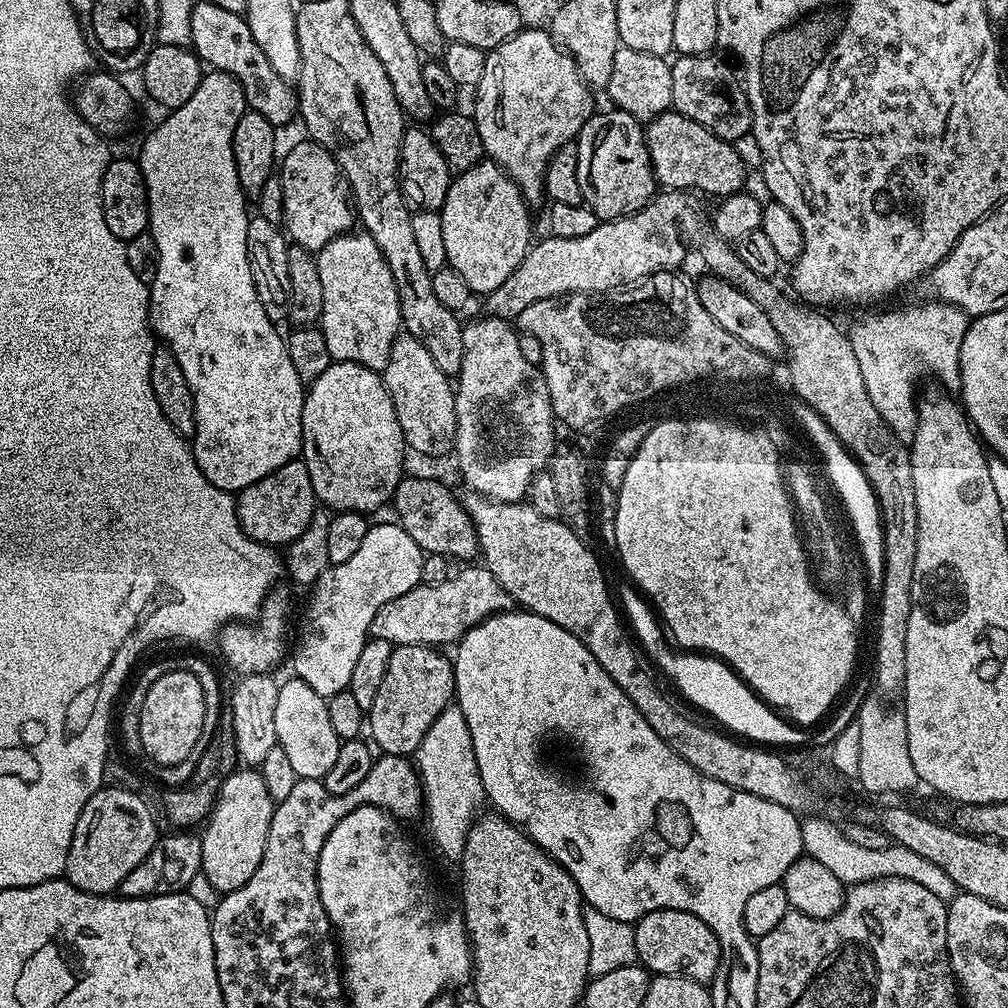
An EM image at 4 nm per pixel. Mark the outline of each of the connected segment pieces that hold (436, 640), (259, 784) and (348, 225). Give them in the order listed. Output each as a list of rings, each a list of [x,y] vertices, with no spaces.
[[[464,566],[460,573],[458,571],[448,577],[448,580],[438,585],[426,585],[419,583],[415,588],[406,590],[406,594],[393,596],[385,599],[380,605],[378,614],[374,614],[372,631],[370,633],[373,640],[388,640],[394,646],[405,644],[406,646],[445,646],[444,644],[455,645],[460,639],[473,628],[475,624],[480,624],[489,616],[494,616],[498,612],[507,612],[513,607],[512,595],[504,589],[490,574],[490,570],[483,566]]]
[[[244,766],[231,772],[226,782],[222,782],[220,798],[212,810],[212,815],[203,825],[200,836],[200,871],[206,878],[210,878],[210,886],[214,886],[216,892],[233,892],[250,882],[250,877],[254,875],[254,870],[258,870],[262,854],[266,850],[273,807],[270,790],[266,790],[266,782],[262,782],[259,770]]]
[[[304,138],[301,144],[294,145],[285,156],[283,153],[278,164],[278,175],[284,199],[282,224],[295,247],[315,254],[334,238],[353,231],[358,213],[352,198],[352,187],[331,152],[326,151],[322,145],[311,138]]]

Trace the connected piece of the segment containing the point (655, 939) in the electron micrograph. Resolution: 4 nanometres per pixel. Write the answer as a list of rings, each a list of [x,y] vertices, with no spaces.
[[[663,908],[647,912],[642,919],[635,921],[634,927],[636,929],[634,934],[636,958],[643,967],[648,969],[649,973],[658,976],[685,976],[699,984],[711,985],[714,974],[718,970],[720,947],[718,938],[714,938],[714,930],[710,930],[710,926],[706,926],[706,922],[702,922],[702,918],[694,918],[694,914],[690,914],[686,910]]]

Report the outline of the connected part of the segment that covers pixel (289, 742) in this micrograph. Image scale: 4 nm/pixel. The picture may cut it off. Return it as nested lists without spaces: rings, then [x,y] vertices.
[[[295,678],[280,684],[278,703],[274,706],[274,734],[277,745],[286,750],[294,774],[301,780],[323,781],[326,770],[334,766],[342,743],[340,736],[334,734],[334,726],[330,726],[327,699]]]

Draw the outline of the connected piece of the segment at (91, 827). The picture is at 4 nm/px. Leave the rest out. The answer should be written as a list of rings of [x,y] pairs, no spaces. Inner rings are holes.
[[[101,786],[82,806],[64,867],[64,876],[78,890],[95,896],[115,893],[130,870],[150,854],[158,839],[156,816],[142,797],[126,788]]]

